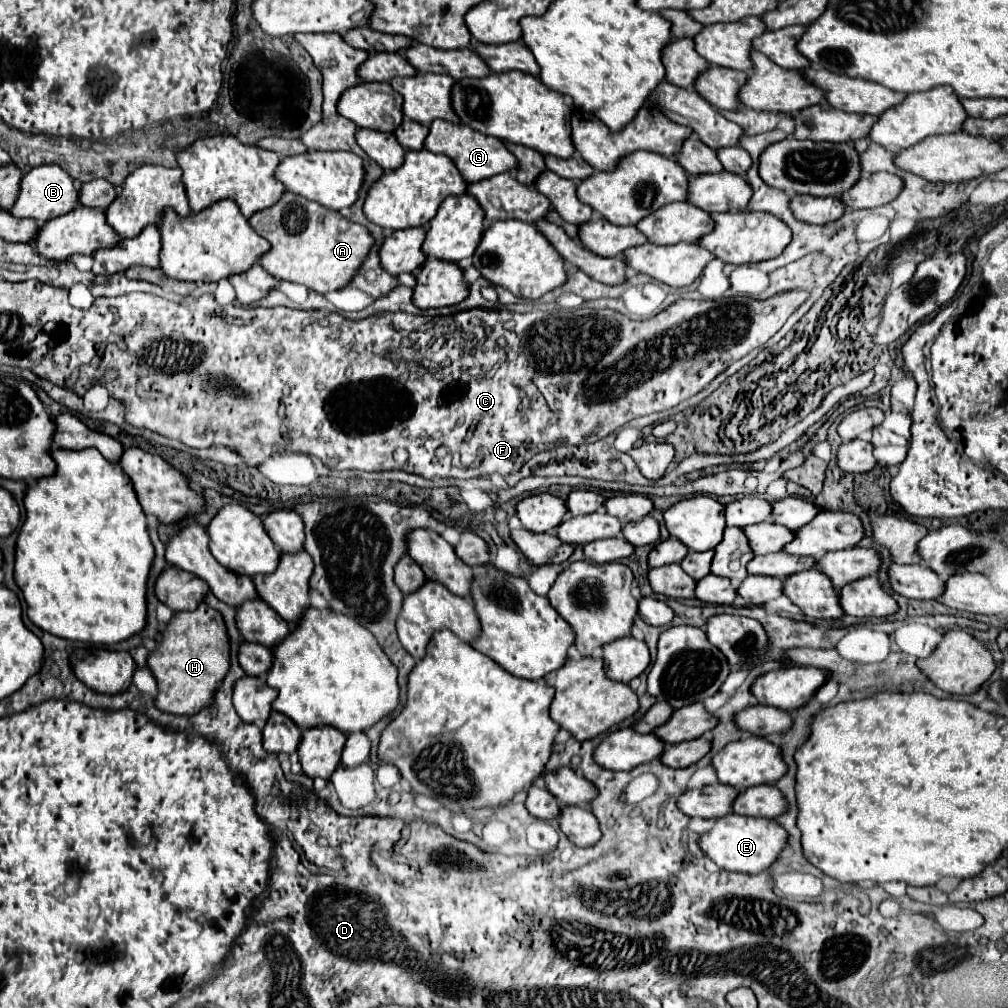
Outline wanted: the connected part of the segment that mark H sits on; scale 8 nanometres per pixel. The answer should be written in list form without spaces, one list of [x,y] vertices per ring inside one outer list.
[[[199,602],[199,606],[191,612],[173,612],[173,618],[165,624],[161,644],[147,656],[147,666],[157,682],[159,692],[155,696],[155,706],[159,710],[191,716],[197,714],[201,708],[209,706],[213,702],[217,686],[221,684],[221,680],[229,670],[229,638],[221,614],[209,608],[205,602]]]

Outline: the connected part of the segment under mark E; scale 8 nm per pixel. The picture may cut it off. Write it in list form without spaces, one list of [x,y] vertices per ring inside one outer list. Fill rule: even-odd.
[[[727,814],[715,818],[715,824],[709,832],[699,836],[699,846],[707,858],[711,858],[721,870],[759,874],[769,868],[781,854],[787,844],[787,832],[775,820],[765,818],[749,818],[741,814]]]

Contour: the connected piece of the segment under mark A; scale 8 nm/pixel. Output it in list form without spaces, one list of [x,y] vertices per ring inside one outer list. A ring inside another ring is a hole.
[[[285,192],[281,202],[253,214],[249,224],[271,244],[271,250],[261,256],[259,264],[279,280],[303,284],[319,294],[345,288],[375,244],[365,226],[293,192]]]

